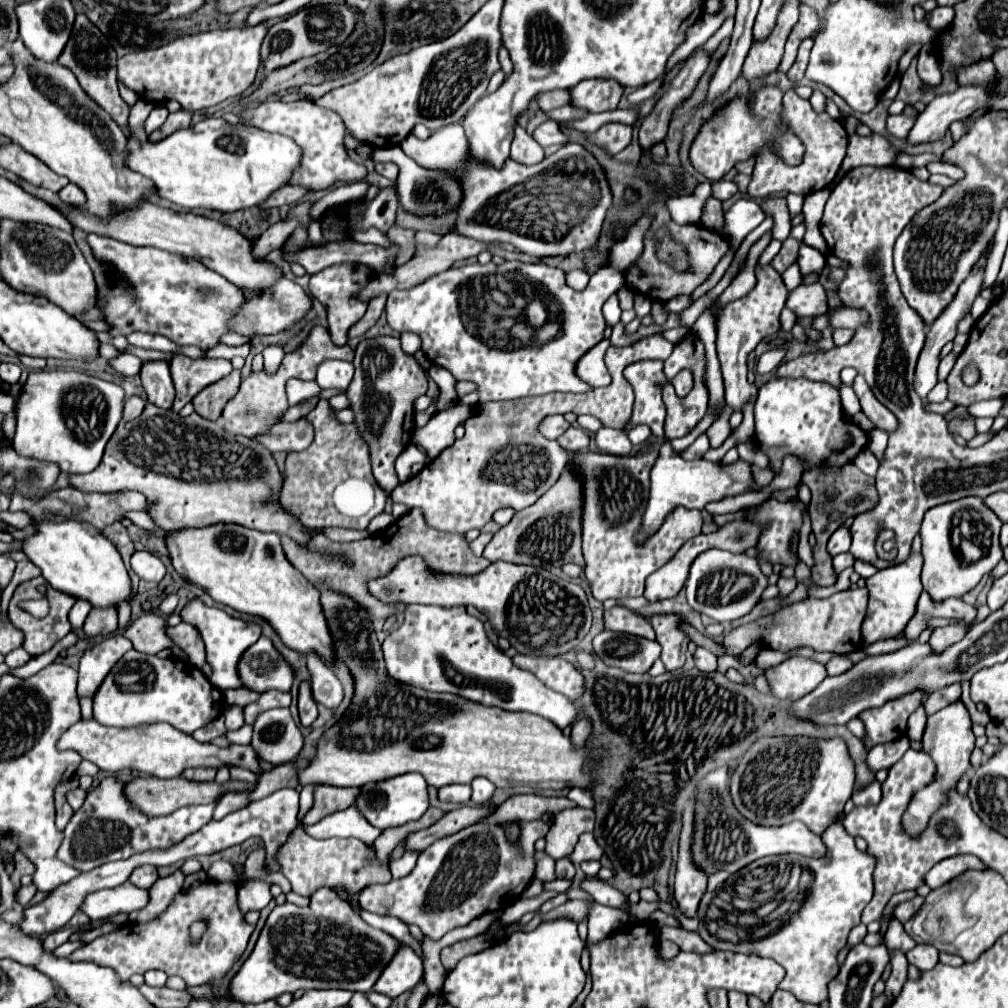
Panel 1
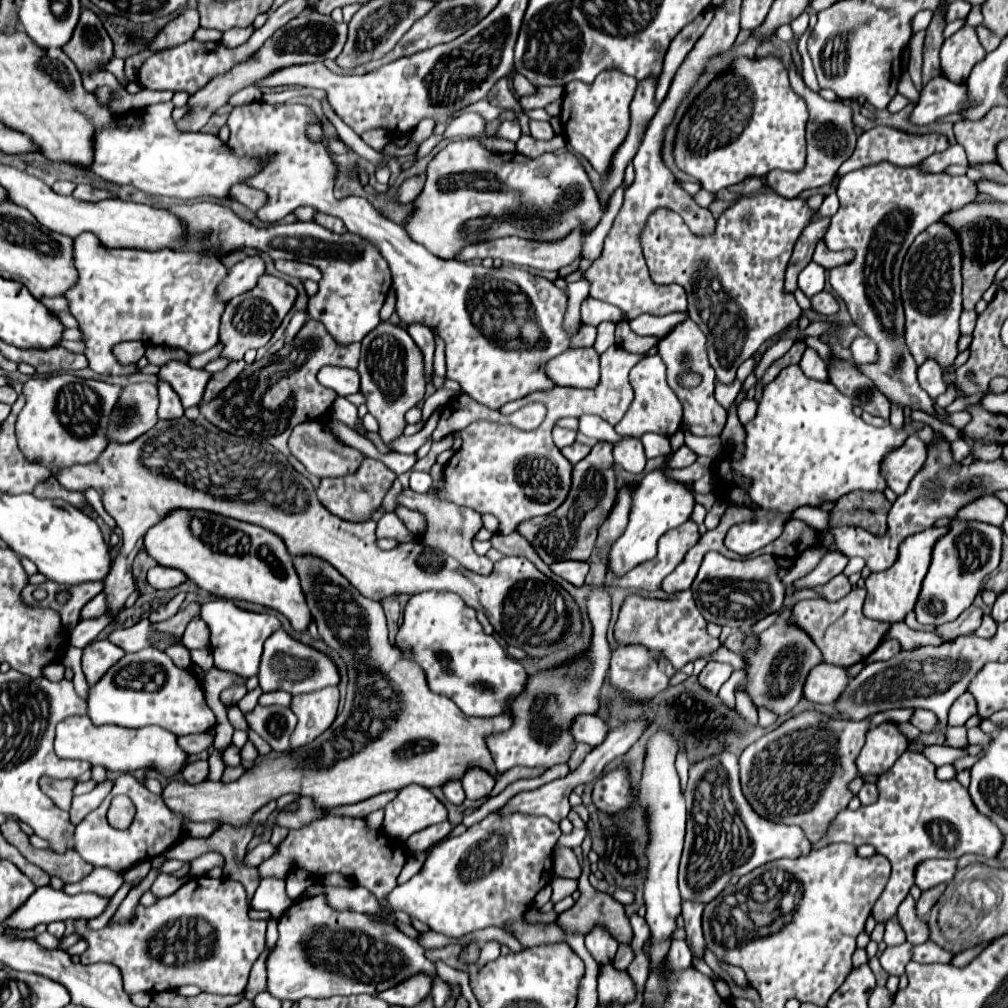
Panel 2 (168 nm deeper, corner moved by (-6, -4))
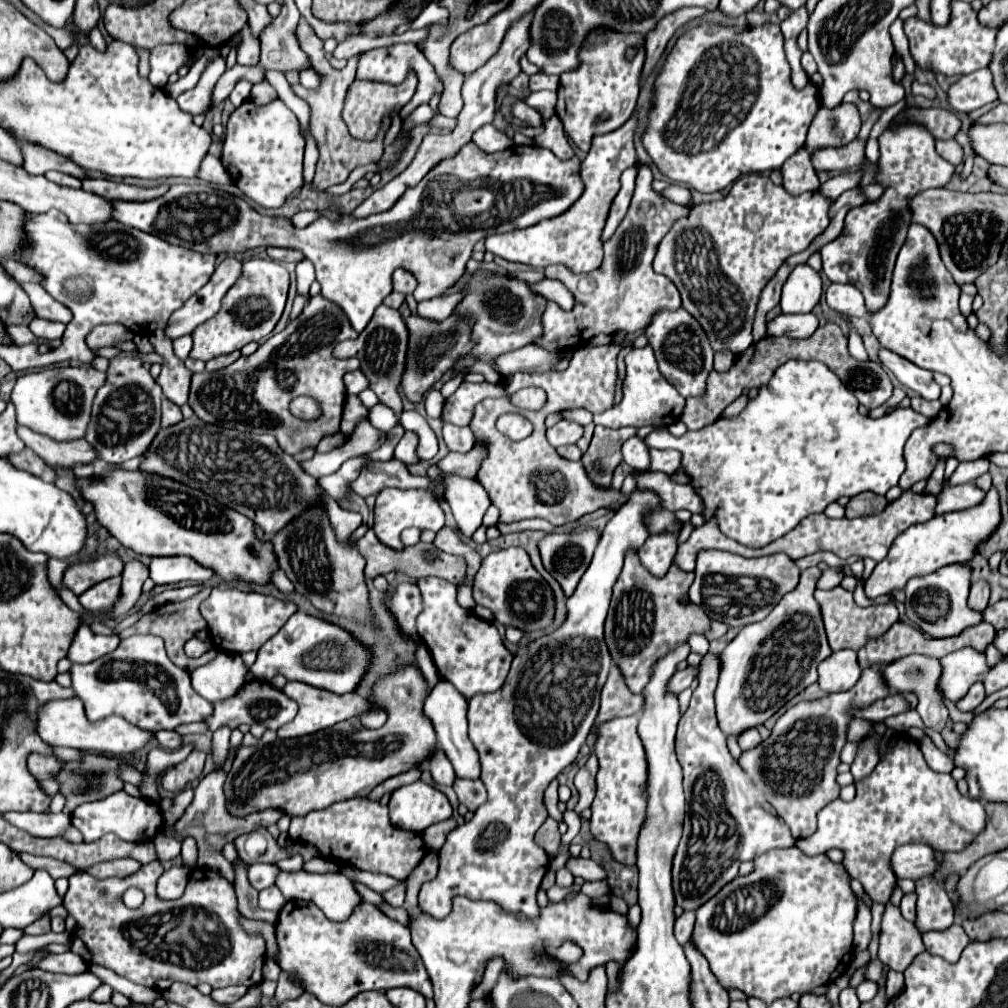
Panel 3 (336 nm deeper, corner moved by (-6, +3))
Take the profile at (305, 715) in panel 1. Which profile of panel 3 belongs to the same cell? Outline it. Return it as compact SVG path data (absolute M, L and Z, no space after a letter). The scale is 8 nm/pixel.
M288 681L286 687L284 687L284 693L288 697L292 697L298 705L300 705L300 711L298 715L282 725L278 729L278 737L280 739L286 739L286 737L302 737L302 735L310 735L310 733L316 733L316 731L322 731L322 729L328 729L340 721L346 721L350 717L356 717L360 719L362 727L366 729L378 729L384 725L386 721L386 713L382 709L374 709L370 705L368 699L362 699L360 695L356 693L346 693L346 695L336 695L336 693L330 693L330 691L324 691L324 689L316 689L312 685L306 685L306 683L300 683L300 681Z

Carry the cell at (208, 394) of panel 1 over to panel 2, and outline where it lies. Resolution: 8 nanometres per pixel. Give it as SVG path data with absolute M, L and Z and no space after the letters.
M238 360L238 362L232 362L226 370L216 372L216 374L212 376L212 380L208 382L202 400L204 400L204 402L212 402L230 382L234 382L234 378L238 378L238 374L244 370L244 366L246 366L246 362L244 362L244 360Z

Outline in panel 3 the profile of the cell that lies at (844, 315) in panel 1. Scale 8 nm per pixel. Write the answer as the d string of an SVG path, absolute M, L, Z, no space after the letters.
M806 313L806 315L778 315L772 321L768 321L766 325L766 333L770 337L794 337L794 339L802 339L802 337L810 337L814 331L818 329L818 319L814 313Z

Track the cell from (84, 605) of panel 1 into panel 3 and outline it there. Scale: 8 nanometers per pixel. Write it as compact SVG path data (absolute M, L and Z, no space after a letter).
M120 575L104 579L104 581L96 583L94 587L86 589L84 595L78 597L78 601L88 611L96 611L96 613L110 611L116 605L116 601L120 599L120 583L122 583Z

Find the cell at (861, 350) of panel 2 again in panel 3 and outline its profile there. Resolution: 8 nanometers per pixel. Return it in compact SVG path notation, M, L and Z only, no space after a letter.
M880 349L880 359L878 361L888 371L892 371L902 385L916 391L926 401L934 401L934 399L940 397L940 385L934 383L934 373L932 371L920 369L918 365L910 363L908 359L902 359L896 353L890 353L888 349Z

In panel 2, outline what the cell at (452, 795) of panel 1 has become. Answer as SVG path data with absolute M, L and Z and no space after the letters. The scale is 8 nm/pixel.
M454 780L454 782L448 782L444 788L444 796L446 796L446 800L448 802L452 802L452 804L456 804L456 806L460 806L464 800L466 800L466 794L464 794L464 790L462 790L462 784L458 782L458 780Z

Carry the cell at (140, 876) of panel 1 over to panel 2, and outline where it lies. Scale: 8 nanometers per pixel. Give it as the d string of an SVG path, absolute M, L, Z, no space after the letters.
M160 874L156 880L154 880L154 884L152 884L152 894L156 896L156 898L164 898L164 896L170 896L170 894L174 894L178 888L182 886L182 880L178 882L178 878L174 878L174 876L170 876L170 874Z

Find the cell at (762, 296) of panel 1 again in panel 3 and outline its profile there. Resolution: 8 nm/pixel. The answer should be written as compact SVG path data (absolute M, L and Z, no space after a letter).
M744 175L734 183L724 199L692 205L690 215L674 223L674 227L658 245L654 271L666 275L678 287L682 295L682 307L704 327L714 351L730 349L732 353L742 353L752 345L752 321L760 291L790 255L808 249L810 243L824 233L824 229L830 225L830 205L832 199L824 197L820 191L786 195L782 185L774 185L764 175Z

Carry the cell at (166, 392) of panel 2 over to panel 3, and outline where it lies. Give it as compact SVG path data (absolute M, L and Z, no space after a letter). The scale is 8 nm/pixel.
M168 399L162 401L162 427L172 427L174 423L180 423L182 421L182 413L180 413L180 407L170 403Z

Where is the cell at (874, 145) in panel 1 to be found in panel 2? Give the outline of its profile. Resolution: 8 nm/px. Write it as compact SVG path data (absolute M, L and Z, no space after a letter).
M874 126L872 130L864 132L860 138L858 138L858 146L854 150L854 154L840 166L840 172L838 174L846 174L846 172L852 172L852 170L858 170L858 168L864 168L864 166L872 166L872 164L880 164L880 162L890 162L890 164L896 164L896 166L916 166L920 164L924 158L928 158L930 154L934 152L942 152L948 148L948 140L946 136L940 136L940 134L928 134L928 136L910 136L906 132L900 132L900 130L894 130L894 128L888 128L888 126Z

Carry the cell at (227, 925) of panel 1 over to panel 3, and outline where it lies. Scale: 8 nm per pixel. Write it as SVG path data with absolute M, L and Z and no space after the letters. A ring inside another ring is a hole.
M160 861L142 865L126 879L100 881L84 871L70 875L64 905L78 921L70 945L72 953L80 955L86 963L98 963L132 983L156 991L164 991L176 981L194 987L208 983L212 989L228 985L260 985L266 949L264 939L248 935L240 927L234 887L212 869L200 869L200 873L200 879L190 877L184 897L174 901L156 897L156 881L162 875ZM128 887L138 887L144 893L144 903L138 909L128 909L120 903L122 893Z

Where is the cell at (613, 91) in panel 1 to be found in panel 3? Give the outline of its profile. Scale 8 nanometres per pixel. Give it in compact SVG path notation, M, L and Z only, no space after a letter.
M594 31L594 33L586 35L586 43L582 43L582 51L578 51L578 61L580 61L578 69L560 75L556 115L560 117L568 137L582 151L590 151L592 137L610 133L610 131L622 127L632 117L632 111L634 111L636 99L638 99L638 91L640 91L640 73L642 73L646 55L642 49L642 51L638 51L638 55L634 55L634 59L626 59L626 47L636 47L638 43L642 43L642 39L638 39L638 35L618 35L618 31Z

